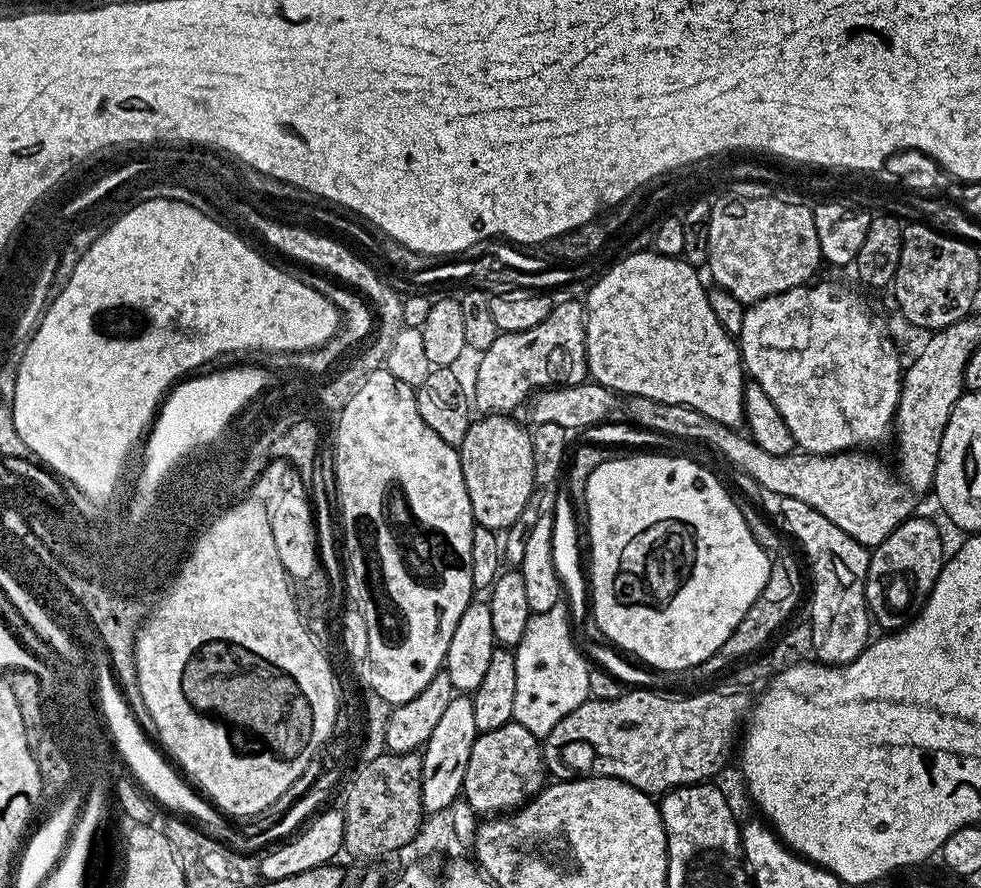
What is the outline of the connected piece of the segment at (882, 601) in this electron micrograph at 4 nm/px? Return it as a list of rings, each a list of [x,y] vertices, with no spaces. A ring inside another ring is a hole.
[[[913,514],[904,520],[885,541],[871,549],[864,587],[871,619],[875,623],[877,620],[884,630],[905,628],[920,613],[928,596],[934,590],[934,582],[944,568],[945,559],[944,540],[940,537],[940,528],[934,521],[927,520],[926,517],[919,516],[919,514]]]

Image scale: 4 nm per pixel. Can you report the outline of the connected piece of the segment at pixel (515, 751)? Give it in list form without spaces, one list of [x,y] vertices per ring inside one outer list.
[[[515,722],[498,726],[498,730],[479,733],[470,750],[470,762],[466,762],[466,778],[462,789],[462,799],[470,805],[473,813],[508,814],[525,805],[541,788],[545,787],[546,769],[541,741],[526,730],[525,726]]]

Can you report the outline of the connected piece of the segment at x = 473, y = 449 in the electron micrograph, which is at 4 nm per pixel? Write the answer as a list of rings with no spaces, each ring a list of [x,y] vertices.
[[[484,414],[473,419],[472,425],[466,430],[466,438],[462,438],[458,446],[462,478],[466,482],[466,494],[470,494],[473,521],[493,530],[507,530],[511,524],[518,522],[518,514],[522,514],[527,504],[534,499],[532,491],[538,488],[534,478],[532,433],[512,418],[508,414]]]

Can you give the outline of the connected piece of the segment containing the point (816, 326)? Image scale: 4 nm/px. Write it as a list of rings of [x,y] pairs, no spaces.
[[[816,283],[747,305],[738,347],[745,373],[778,406],[795,447],[831,456],[889,439],[900,401],[902,363],[887,330],[850,289]]]

